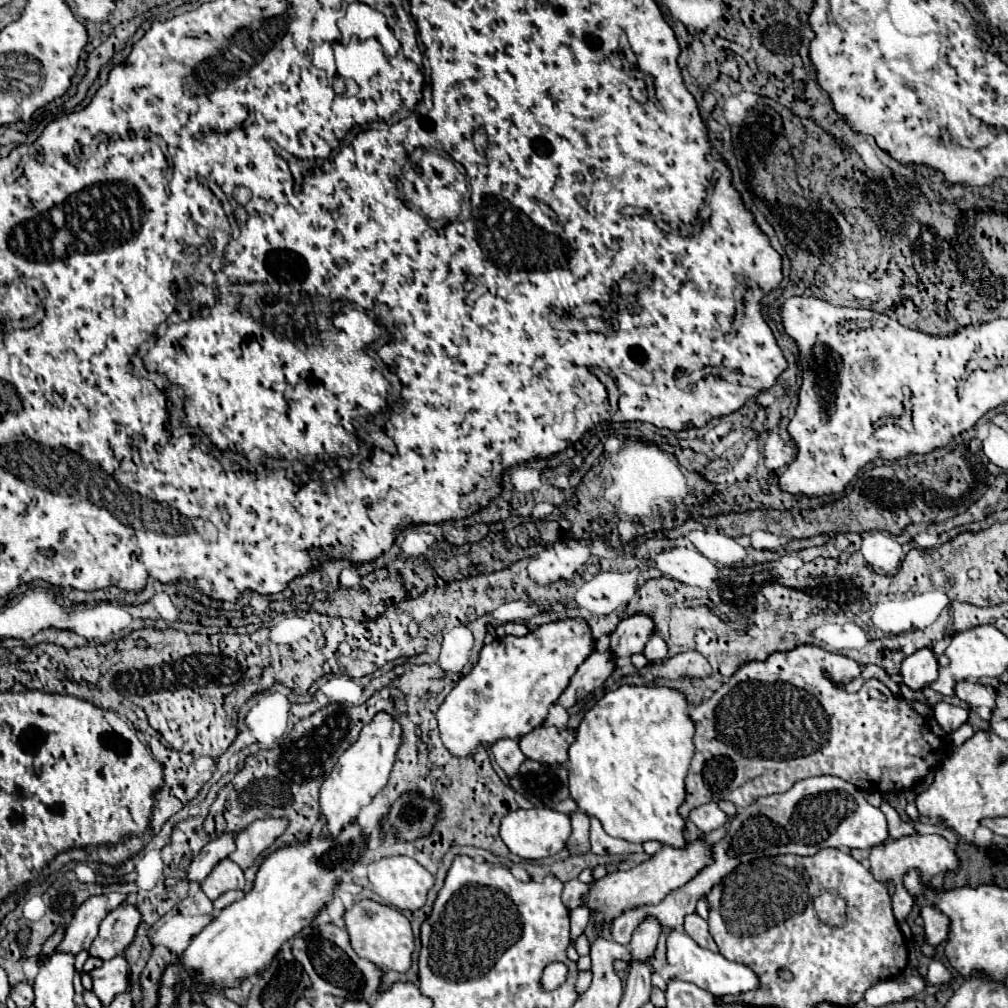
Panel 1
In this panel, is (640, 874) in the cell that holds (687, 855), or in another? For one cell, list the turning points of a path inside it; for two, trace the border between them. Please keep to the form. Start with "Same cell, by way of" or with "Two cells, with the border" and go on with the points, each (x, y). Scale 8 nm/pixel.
Same cell, by way of (672, 871)

